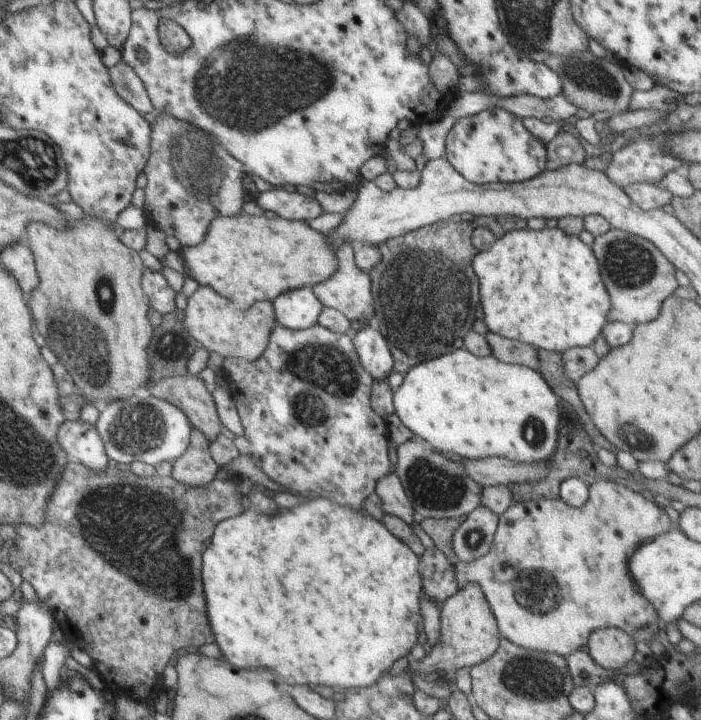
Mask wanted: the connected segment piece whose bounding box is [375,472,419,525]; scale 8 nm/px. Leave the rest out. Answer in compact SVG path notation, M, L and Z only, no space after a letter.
M395 472L380 478L376 482L375 493L385 513L398 516L398 518L402 518L409 525L412 525L412 522L415 520L419 520Z

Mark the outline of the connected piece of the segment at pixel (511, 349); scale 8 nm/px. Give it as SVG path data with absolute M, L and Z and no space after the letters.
M490 332L486 335L486 338L493 356L497 360L512 365L526 366L536 371L540 369L538 352L534 347L524 345L519 341L501 338L498 334Z

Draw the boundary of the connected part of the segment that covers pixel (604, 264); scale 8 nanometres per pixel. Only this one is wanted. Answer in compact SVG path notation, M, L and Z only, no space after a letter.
M611 229L595 237L592 247L600 266L600 275L611 301L607 320L621 321L626 325L642 325L657 318L662 302L673 296L679 287L676 268L664 257L652 242L644 238Z

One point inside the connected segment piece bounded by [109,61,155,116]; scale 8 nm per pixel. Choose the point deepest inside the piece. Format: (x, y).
(129, 87)

